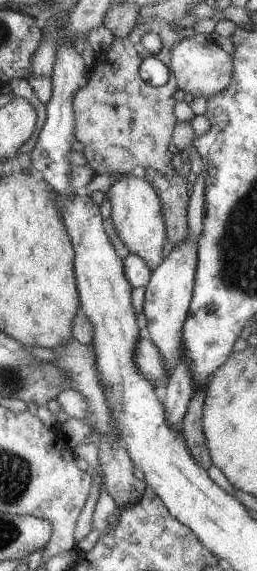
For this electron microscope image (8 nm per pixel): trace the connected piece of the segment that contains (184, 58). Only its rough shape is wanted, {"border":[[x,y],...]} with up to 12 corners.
{"border":[[205,34],[174,45],[178,89],[209,99],[234,81],[232,57]]}

